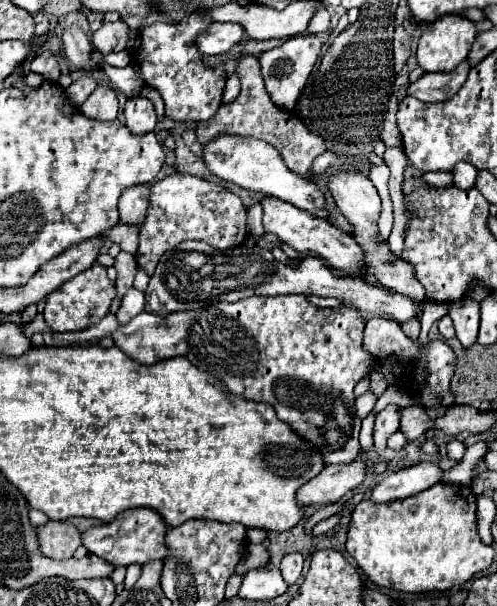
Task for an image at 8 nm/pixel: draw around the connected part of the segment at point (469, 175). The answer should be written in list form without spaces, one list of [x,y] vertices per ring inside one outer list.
[[[458,164],[452,170],[452,174],[454,174],[454,184],[458,184],[458,188],[470,190],[474,186],[478,170],[474,170],[474,166],[470,166],[470,164]]]

